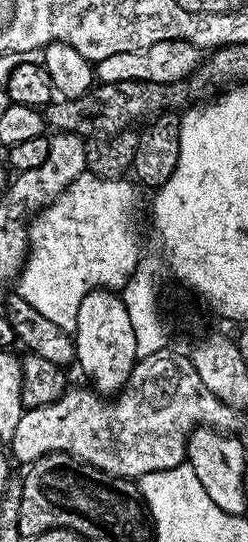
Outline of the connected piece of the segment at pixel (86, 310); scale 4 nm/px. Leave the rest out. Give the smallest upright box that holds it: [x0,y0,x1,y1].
[74,289,136,393]

